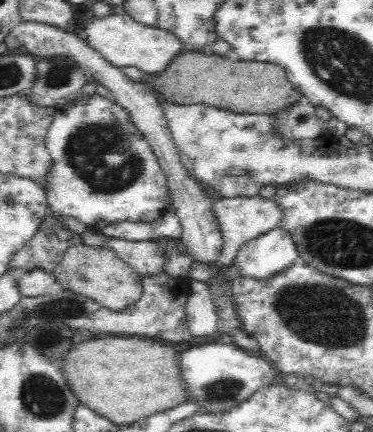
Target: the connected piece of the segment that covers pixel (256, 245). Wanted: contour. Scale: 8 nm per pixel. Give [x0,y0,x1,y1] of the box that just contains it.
[232,226,298,280]

